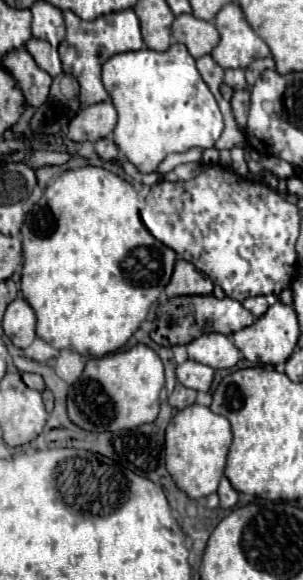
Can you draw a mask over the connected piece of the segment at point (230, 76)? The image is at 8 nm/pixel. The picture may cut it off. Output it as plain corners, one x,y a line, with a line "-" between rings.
225,70
225,84
231,86
233,90
243,90
243,88
247,88
245,72
243,72
243,70

